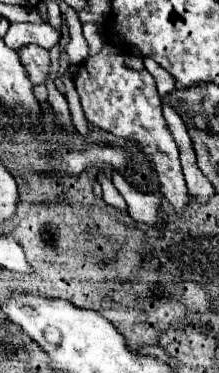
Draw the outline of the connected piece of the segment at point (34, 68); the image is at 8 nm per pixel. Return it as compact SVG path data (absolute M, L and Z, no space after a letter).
M26 44L24 48L18 50L20 64L26 68L26 74L30 76L32 84L42 84L46 80L50 56L48 50L36 46L36 44Z

